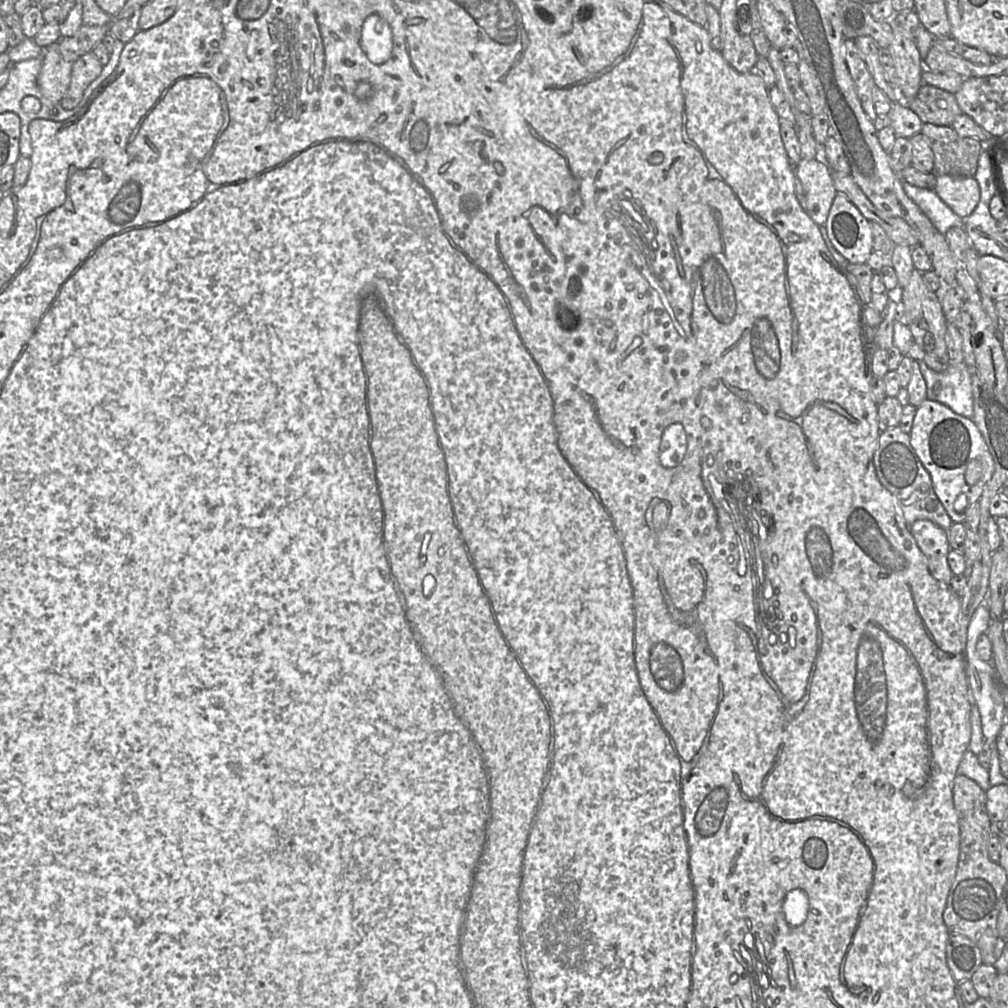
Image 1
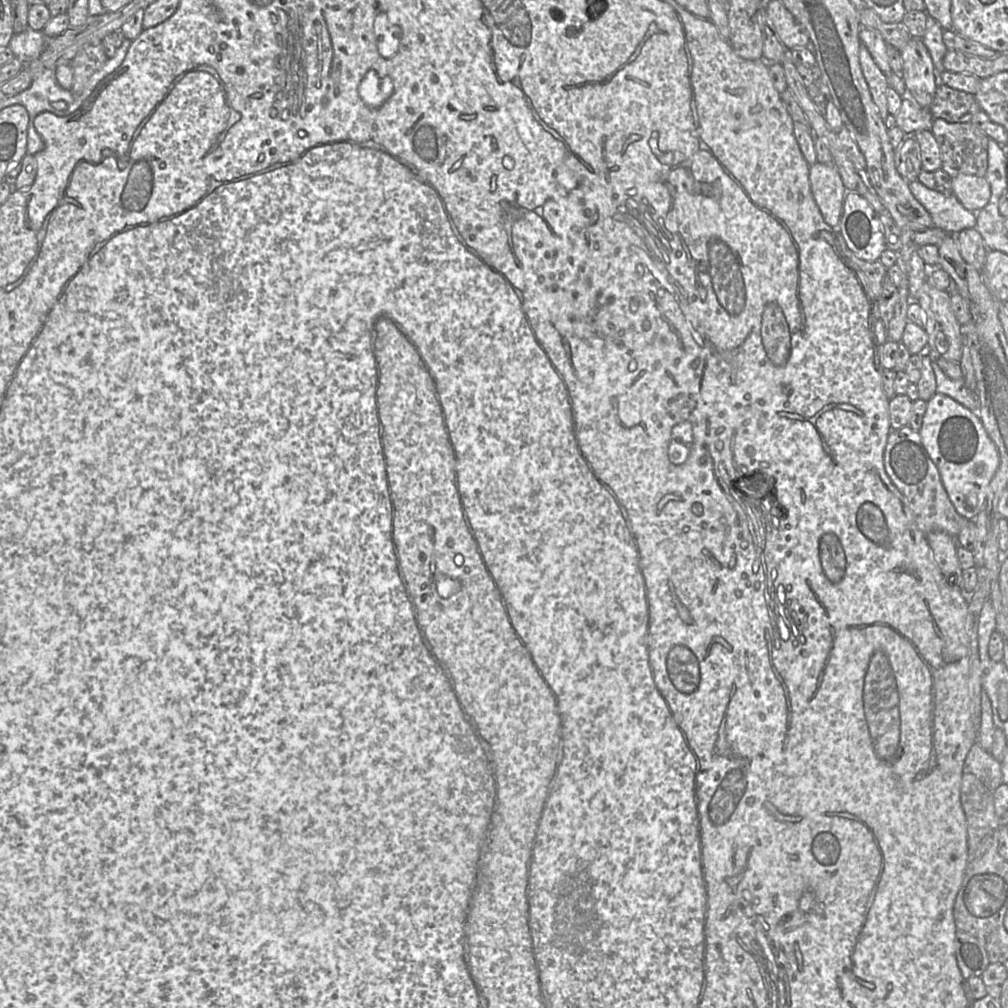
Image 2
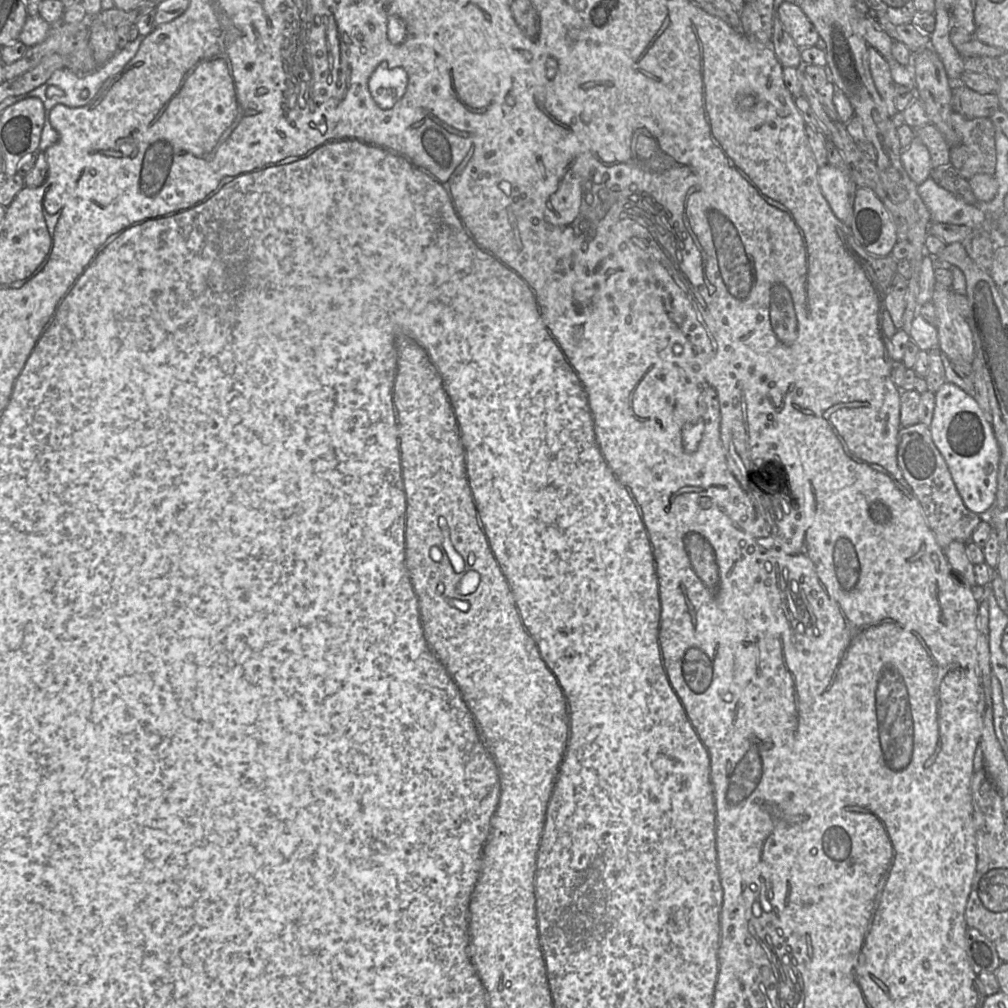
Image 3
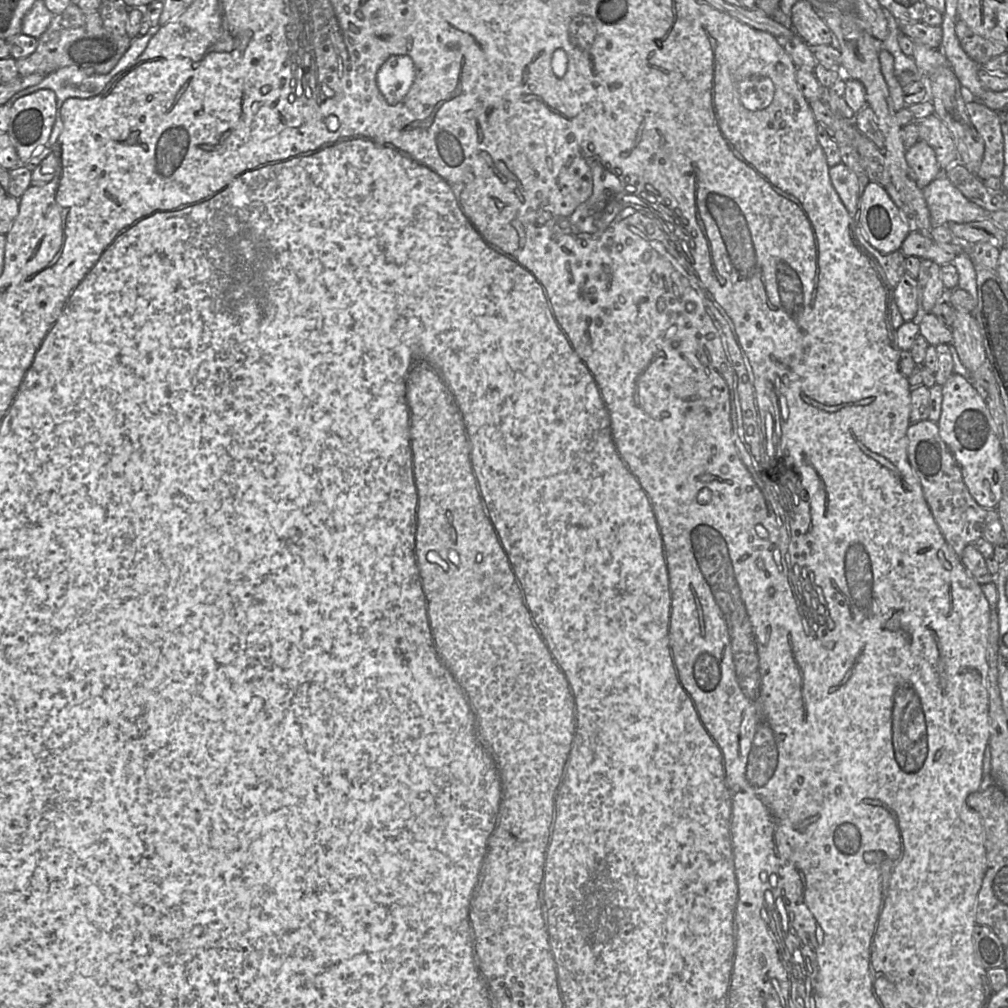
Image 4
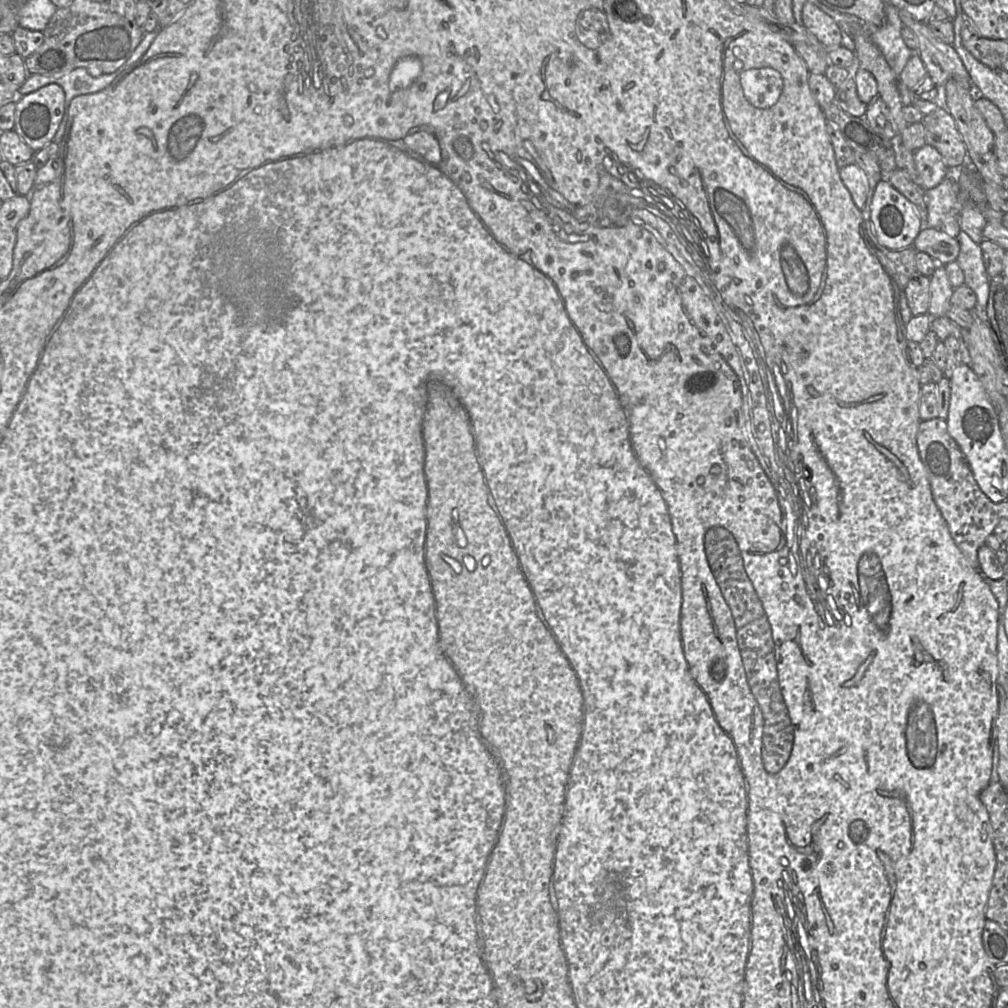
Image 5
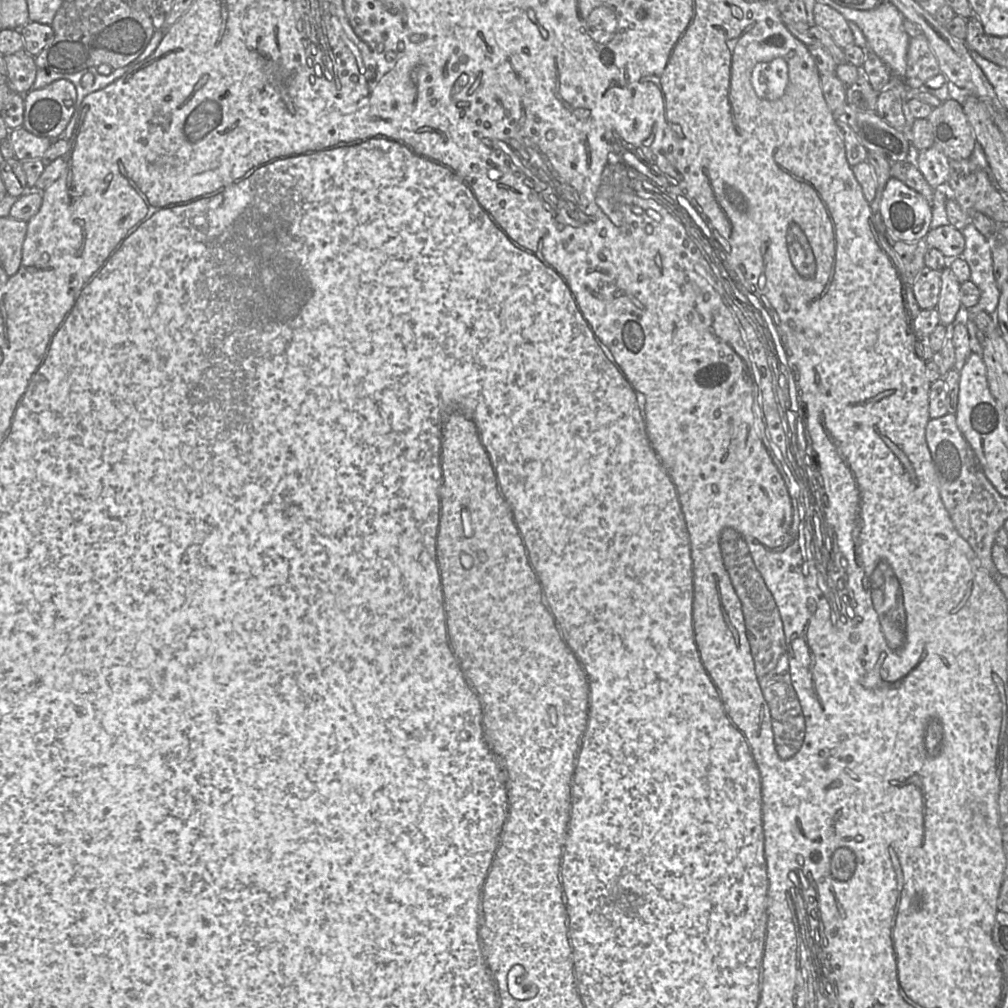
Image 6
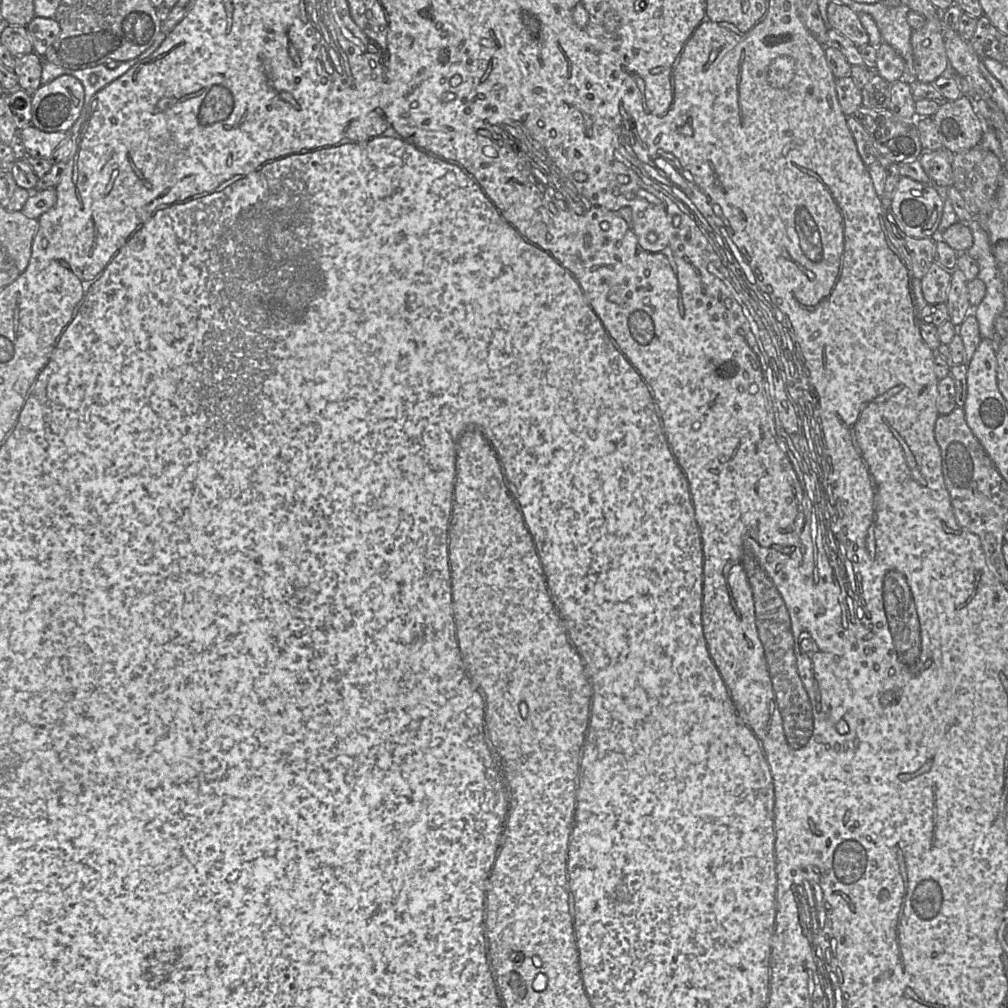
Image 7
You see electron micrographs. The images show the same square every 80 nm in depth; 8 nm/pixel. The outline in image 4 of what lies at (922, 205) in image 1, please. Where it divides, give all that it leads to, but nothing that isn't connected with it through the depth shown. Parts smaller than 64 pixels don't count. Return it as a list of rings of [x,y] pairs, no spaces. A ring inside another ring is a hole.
[[[943,174],[922,189],[932,228],[949,223],[969,223],[989,217],[989,212],[969,201]]]

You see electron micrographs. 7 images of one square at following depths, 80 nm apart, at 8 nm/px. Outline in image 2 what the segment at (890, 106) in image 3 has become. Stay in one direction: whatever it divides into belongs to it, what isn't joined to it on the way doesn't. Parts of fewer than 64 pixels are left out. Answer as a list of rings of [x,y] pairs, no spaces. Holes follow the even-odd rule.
[[[861,44],[859,61],[873,100],[883,118],[889,115],[887,91],[890,87],[888,78],[878,67],[868,49]]]

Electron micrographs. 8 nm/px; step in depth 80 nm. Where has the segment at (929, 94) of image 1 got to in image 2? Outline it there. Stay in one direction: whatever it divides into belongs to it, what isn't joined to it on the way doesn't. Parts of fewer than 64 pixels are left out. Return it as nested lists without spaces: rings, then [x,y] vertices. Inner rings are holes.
[[[939,84],[937,87],[928,110],[933,119],[944,119],[952,123],[970,122],[972,117],[981,111],[974,94],[944,84]]]

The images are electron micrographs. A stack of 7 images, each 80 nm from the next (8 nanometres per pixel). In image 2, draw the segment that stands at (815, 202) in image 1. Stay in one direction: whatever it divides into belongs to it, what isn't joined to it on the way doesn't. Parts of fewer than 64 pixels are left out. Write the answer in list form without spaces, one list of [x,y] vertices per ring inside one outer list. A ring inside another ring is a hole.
[[[817,161],[810,165],[809,179],[813,198],[825,222],[837,226],[848,193],[838,170],[833,164]]]

